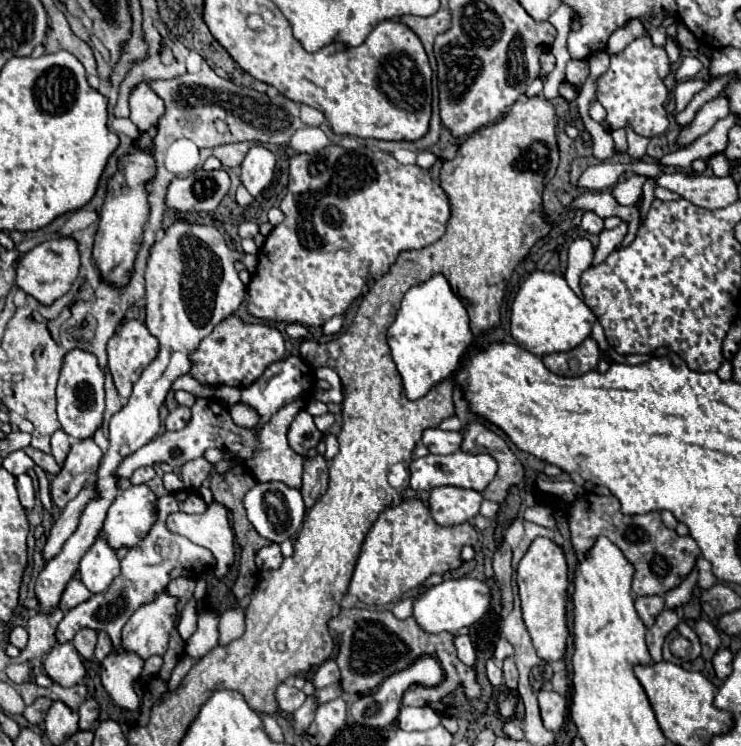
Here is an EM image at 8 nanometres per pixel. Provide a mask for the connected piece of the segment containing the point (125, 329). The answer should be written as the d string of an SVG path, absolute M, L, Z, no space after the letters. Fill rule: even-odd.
M129 320L129 322L125 322L125 324L119 328L119 334L115 334L115 336L109 340L109 344L107 344L109 370L111 370L111 376L113 376L115 388L117 388L119 396L121 396L123 400L129 398L133 384L135 384L137 378L141 376L141 372L149 366L149 362L157 356L157 350L159 350L157 338L153 338L153 336L149 334L149 330L145 328L145 324L139 322L139 320Z

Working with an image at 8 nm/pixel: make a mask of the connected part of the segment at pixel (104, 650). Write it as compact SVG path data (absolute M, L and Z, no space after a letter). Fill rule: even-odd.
M99 632L99 642L97 642L97 648L95 648L95 658L101 662L109 654L111 654L111 638L109 638L109 634Z

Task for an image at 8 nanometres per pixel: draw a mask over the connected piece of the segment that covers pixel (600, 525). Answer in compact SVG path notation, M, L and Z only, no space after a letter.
M585 494L577 498L569 508L569 528L573 530L573 546L581 554L587 554L589 546L593 546L597 536L607 536L617 548L621 548L621 552L635 568L635 596L665 596L689 576L701 554L697 542L691 536L677 536L675 530L665 528L659 512L627 516L621 512L621 504L615 496L589 494L587 498Z

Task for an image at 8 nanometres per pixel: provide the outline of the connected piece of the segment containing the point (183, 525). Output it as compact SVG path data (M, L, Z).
M213 502L203 514L175 512L167 518L167 528L189 538L193 544L211 550L217 560L215 576L223 578L227 574L229 566L235 560L235 534L229 524L225 506Z

